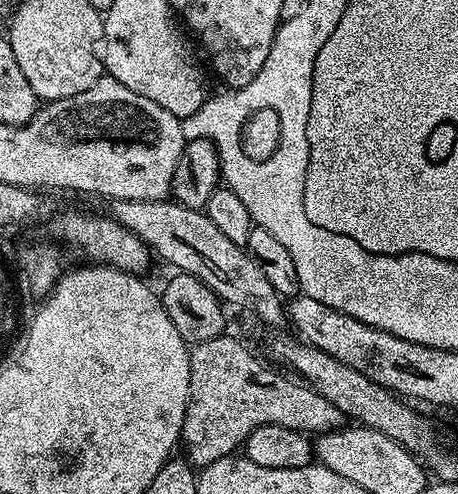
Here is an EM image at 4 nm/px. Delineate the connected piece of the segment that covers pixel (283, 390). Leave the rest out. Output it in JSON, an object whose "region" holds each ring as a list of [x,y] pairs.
{"region":[[[224,332],[218,338],[193,343],[190,352],[190,379],[188,380],[188,400],[184,412],[181,441],[186,442],[185,461],[195,468],[212,464],[221,458],[229,458],[234,450],[245,443],[246,438],[256,428],[264,424],[280,424],[284,428],[298,430],[307,436],[327,434],[330,430],[341,430],[344,415],[336,404],[331,404],[320,396],[320,392],[310,389],[301,381],[293,382],[282,374],[277,374],[270,366],[265,366],[248,347]]]}

